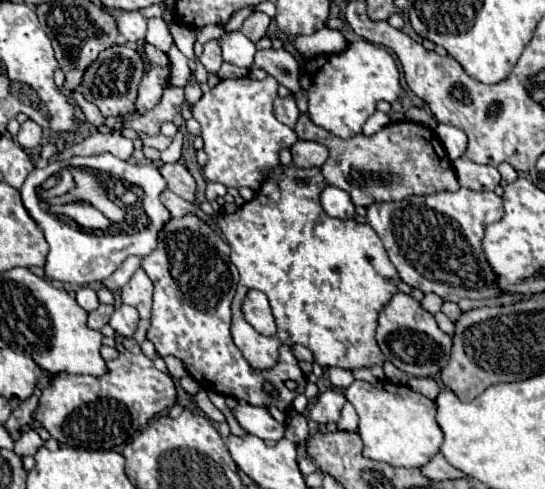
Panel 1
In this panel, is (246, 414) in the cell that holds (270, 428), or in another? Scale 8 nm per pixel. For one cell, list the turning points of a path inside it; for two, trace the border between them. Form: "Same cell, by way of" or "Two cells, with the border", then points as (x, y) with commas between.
Same cell, by way of (259, 421)

